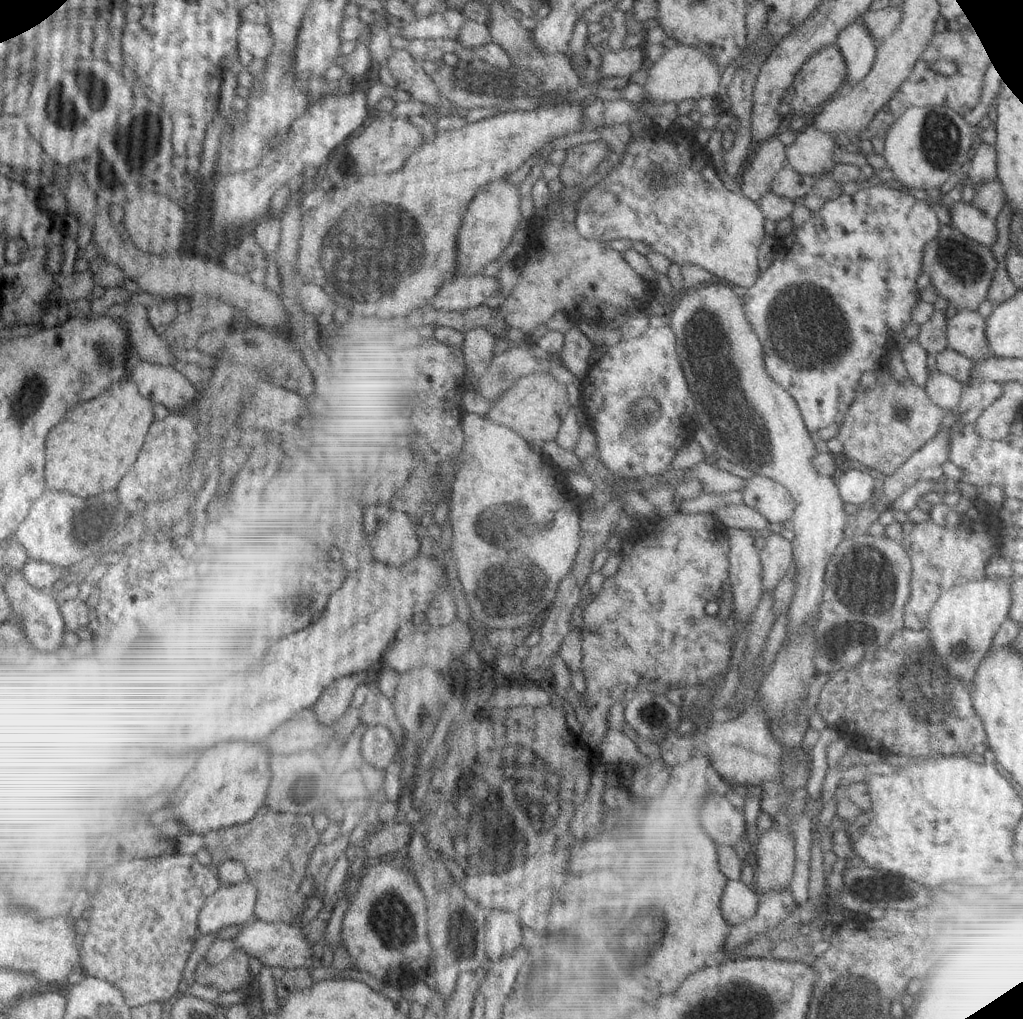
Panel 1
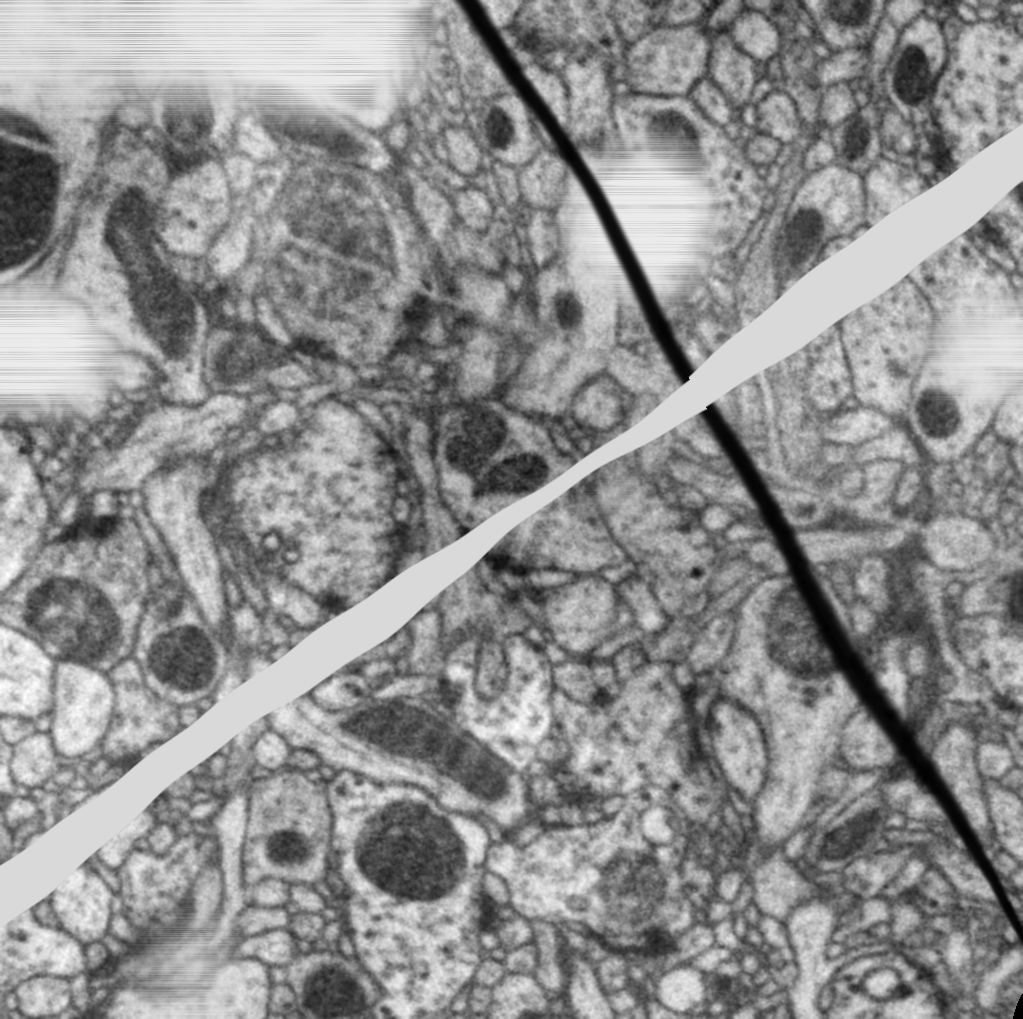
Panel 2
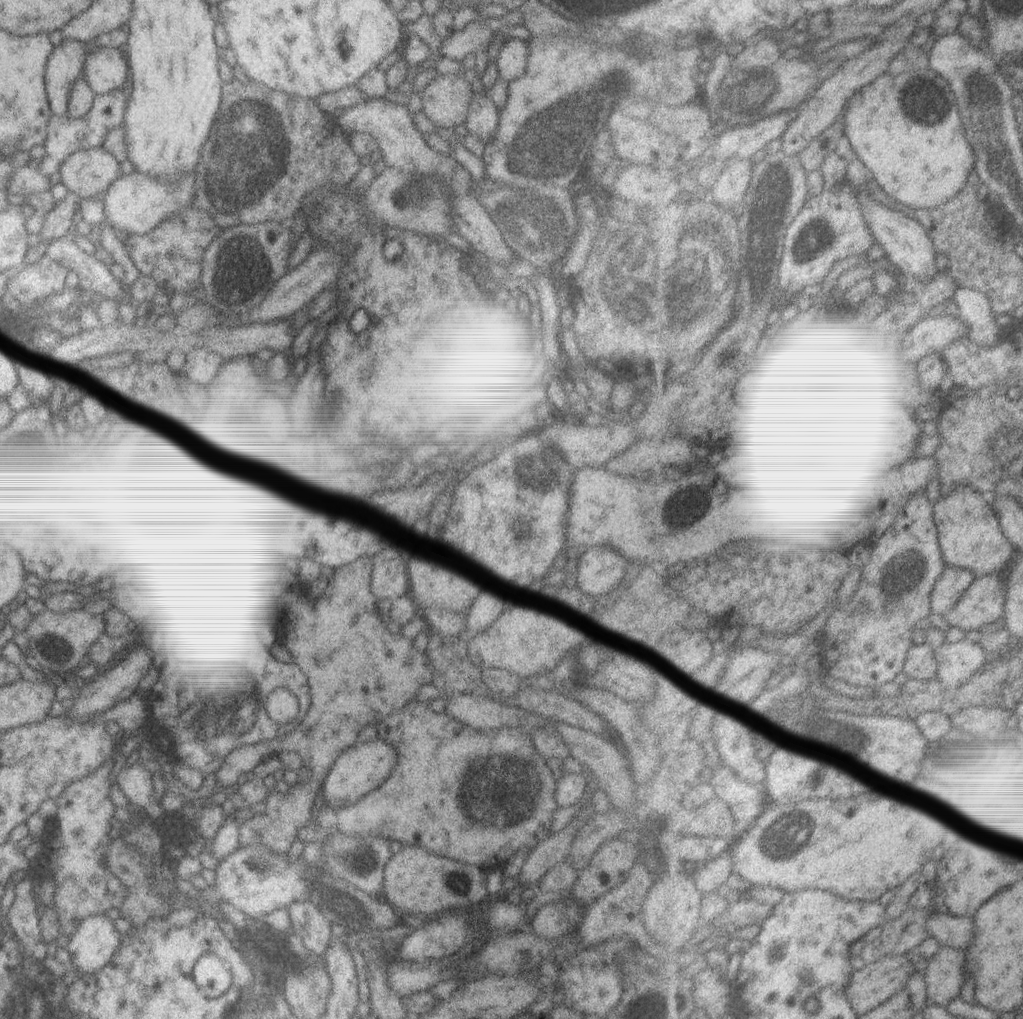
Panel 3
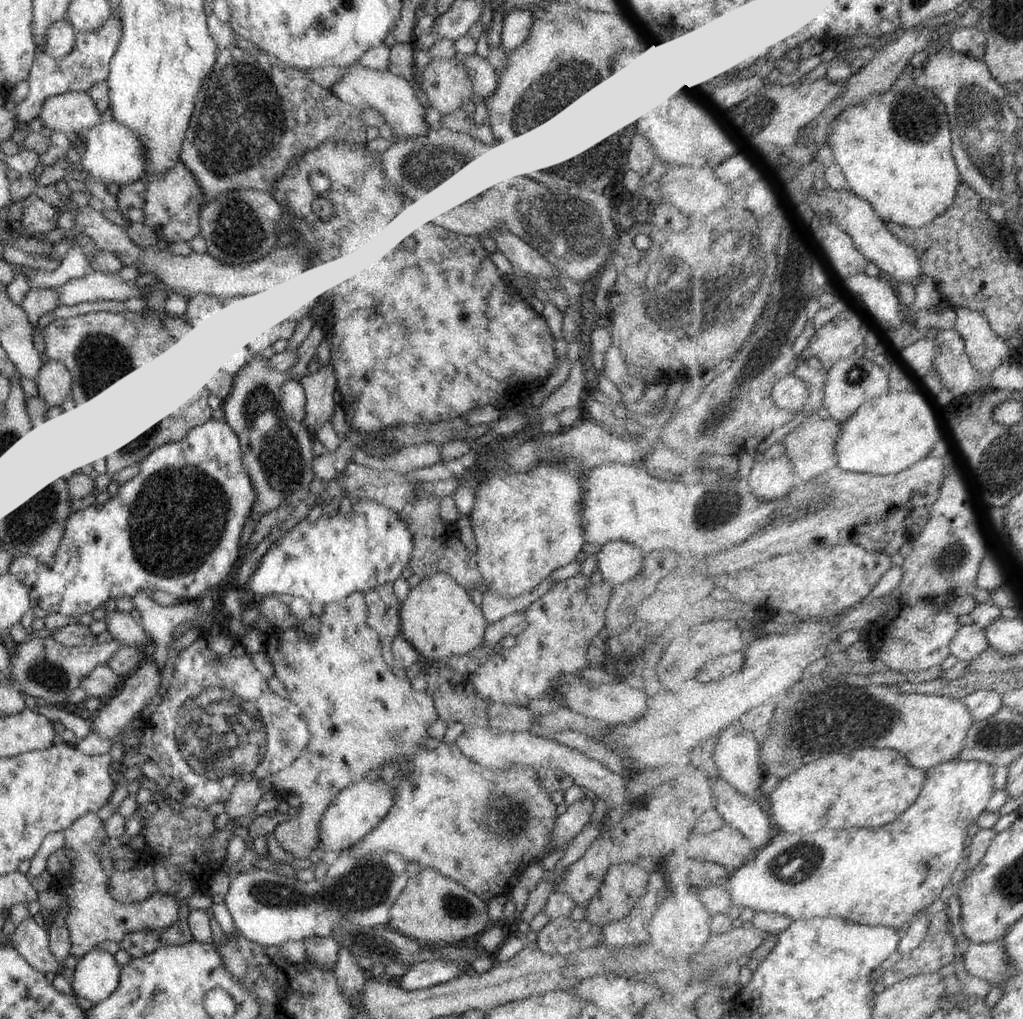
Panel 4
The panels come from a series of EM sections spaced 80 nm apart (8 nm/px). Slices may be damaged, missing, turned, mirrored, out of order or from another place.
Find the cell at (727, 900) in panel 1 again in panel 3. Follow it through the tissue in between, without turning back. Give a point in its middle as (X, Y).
(511, 61)

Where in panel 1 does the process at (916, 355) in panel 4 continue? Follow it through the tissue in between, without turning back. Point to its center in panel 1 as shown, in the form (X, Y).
(230, 905)

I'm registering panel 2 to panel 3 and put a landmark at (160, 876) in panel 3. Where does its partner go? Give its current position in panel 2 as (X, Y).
(777, 1002)

